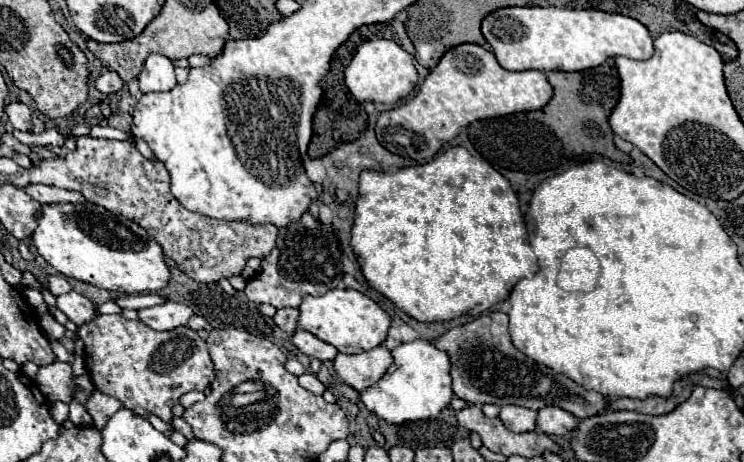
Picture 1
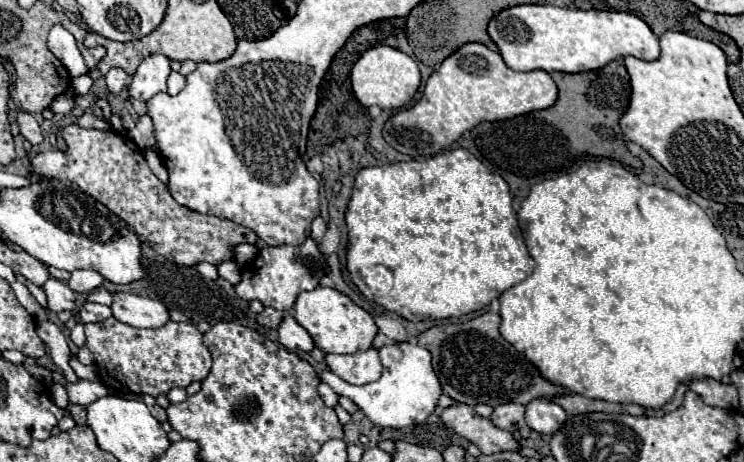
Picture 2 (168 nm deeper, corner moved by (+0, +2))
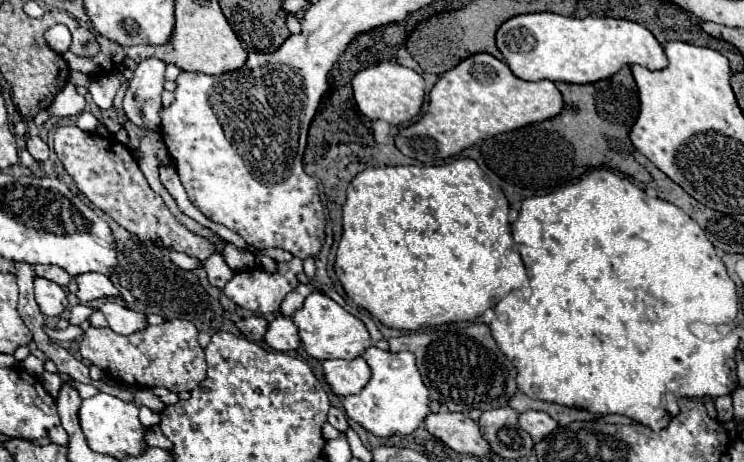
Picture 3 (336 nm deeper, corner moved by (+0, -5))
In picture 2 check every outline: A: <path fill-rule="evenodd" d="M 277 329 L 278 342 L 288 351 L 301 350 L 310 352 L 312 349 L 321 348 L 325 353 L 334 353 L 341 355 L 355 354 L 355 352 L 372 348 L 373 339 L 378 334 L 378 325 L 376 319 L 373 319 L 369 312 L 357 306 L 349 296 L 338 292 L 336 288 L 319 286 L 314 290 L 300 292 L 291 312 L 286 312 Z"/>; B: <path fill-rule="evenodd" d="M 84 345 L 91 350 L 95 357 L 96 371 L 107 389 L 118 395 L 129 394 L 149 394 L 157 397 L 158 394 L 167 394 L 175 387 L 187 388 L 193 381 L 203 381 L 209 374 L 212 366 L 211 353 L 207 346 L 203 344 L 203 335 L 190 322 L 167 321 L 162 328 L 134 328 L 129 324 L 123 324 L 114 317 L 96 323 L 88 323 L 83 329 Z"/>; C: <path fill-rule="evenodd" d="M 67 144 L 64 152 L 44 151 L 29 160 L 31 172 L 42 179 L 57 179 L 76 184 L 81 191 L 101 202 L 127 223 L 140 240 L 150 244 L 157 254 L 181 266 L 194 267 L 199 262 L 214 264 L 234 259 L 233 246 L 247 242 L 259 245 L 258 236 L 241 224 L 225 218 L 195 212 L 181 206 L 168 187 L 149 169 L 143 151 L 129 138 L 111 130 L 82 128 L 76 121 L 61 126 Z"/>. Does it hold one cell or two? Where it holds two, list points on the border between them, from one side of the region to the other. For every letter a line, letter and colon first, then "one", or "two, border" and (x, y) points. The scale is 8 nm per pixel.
A: two, border (291, 312), (292, 317), (308, 333), (315, 345)
B: one
C: one

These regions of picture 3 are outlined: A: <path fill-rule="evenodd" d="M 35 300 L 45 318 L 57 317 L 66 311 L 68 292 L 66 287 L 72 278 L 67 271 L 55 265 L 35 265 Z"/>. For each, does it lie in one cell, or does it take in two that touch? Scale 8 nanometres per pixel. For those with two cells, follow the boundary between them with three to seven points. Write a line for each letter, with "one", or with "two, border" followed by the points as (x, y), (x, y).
A: two, border (36, 277), (46, 278), (65, 287)

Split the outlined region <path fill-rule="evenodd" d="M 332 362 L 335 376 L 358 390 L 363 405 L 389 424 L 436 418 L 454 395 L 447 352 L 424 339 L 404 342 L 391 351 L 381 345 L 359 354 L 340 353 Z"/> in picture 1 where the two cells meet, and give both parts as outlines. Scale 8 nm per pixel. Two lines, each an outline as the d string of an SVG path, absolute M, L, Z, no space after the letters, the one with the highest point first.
M417 339L400 344L391 350L391 355L392 365L385 375L360 393L363 405L389 424L436 418L443 408L448 407L454 395L447 352L437 349L435 343Z
M384 345L359 354L337 354L335 376L358 392L363 392L379 382L392 365L391 351Z

